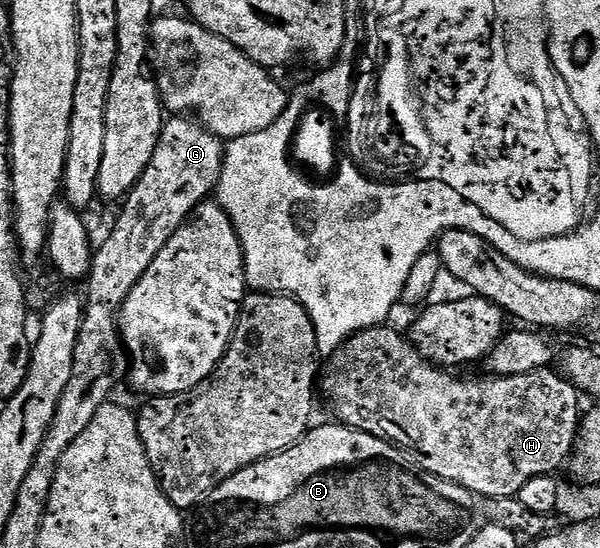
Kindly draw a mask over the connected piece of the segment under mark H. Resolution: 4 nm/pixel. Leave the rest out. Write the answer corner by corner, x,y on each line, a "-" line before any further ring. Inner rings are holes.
377,327
375,329
363,329
361,333
356,333
346,342
344,348
340,350
336,361
332,365
332,370
328,373
328,378
323,378
322,389
328,392
328,397
332,400
332,409
336,412
335,420
341,425
348,425
352,429
362,431
366,435
374,435
386,443
390,443
395,449
400,450
421,473
441,477
444,481
449,481
455,485
460,485
475,493
477,498
491,499
494,497
515,497
520,494
522,487
530,483
538,475
552,475
557,471
560,464
569,460
572,444
576,442
576,432
580,429
580,418
582,408
580,409
580,400
582,394
563,372
549,367
539,369
530,375
514,375
513,377
493,377
483,375
484,377
451,377
447,368
434,365
426,360
419,353
415,345
407,336
404,337
396,329
389,327

